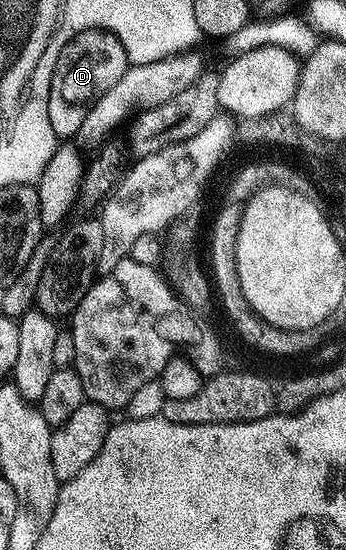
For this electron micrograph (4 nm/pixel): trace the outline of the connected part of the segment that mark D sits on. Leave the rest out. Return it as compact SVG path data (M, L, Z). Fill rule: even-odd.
M86 30L61 48L57 64L53 68L51 87L49 88L49 124L56 139L71 140L81 128L81 120L103 94L121 80L128 68L127 53L116 34L107 30Z

